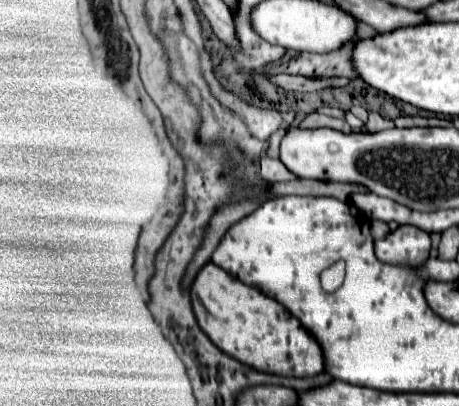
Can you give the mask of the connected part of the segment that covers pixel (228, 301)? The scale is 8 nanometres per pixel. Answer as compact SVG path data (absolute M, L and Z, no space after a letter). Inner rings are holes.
M213 262L205 264L197 274L191 286L191 302L201 330L213 340L213 344L217 344L217 348L243 364L267 374L289 376L291 362L291 376L295 378L309 378L325 370L321 346L285 306L263 292L245 286L237 278L231 278L231 274Z

